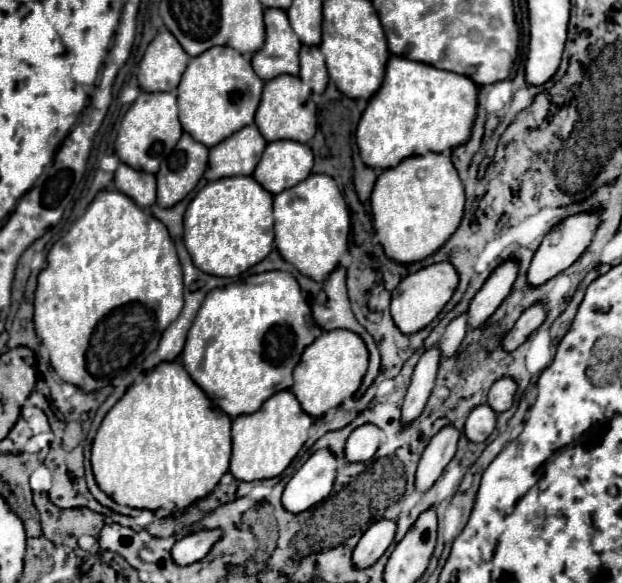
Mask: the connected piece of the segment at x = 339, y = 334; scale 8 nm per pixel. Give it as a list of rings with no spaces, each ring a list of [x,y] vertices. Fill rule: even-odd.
[[[345,329],[325,331],[303,351],[301,361],[293,371],[295,383],[291,391],[307,415],[321,417],[331,407],[337,407],[347,397],[353,397],[367,371],[367,359],[367,347],[357,333]]]

